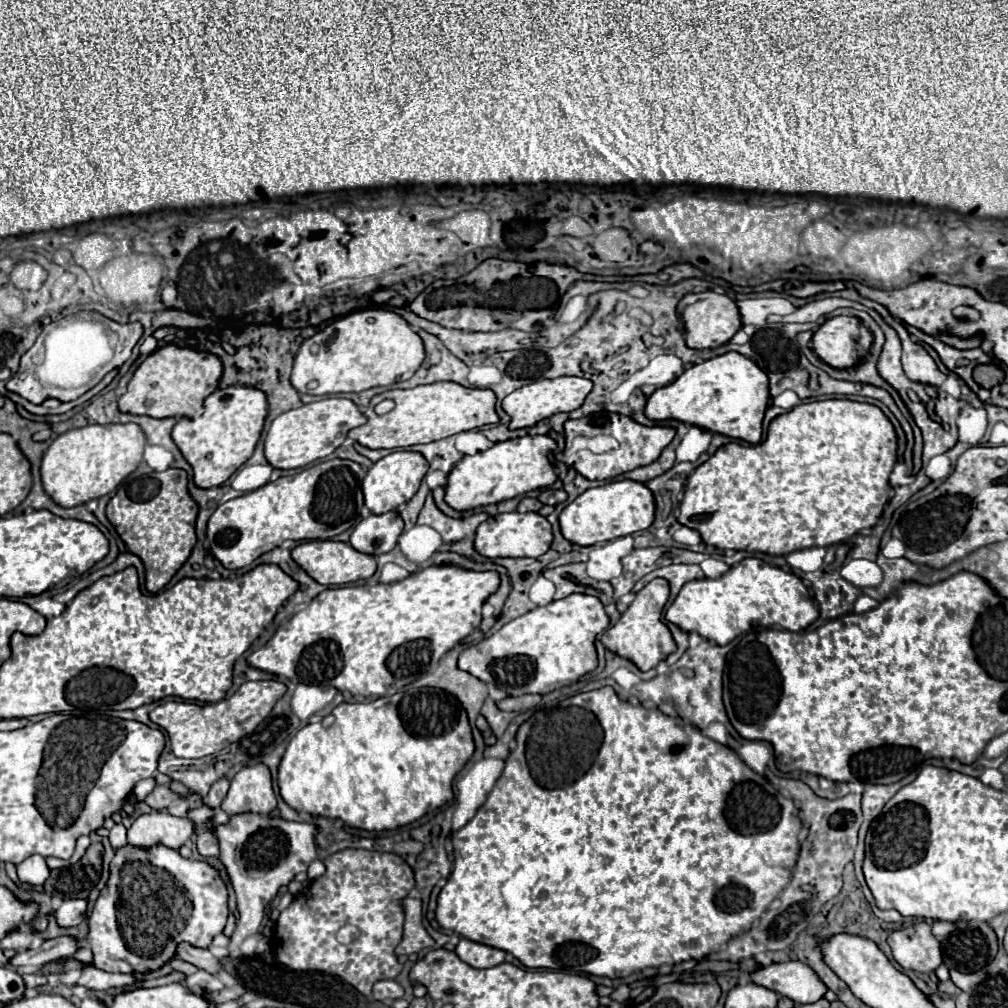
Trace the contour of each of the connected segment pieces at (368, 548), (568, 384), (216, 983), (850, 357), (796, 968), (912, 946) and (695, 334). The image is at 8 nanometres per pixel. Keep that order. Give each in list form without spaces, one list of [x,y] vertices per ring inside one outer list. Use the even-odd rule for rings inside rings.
[[[387,512],[387,514],[379,514],[379,516],[371,514],[369,518],[361,520],[357,524],[357,528],[351,532],[351,546],[369,556],[387,554],[397,546],[397,538],[401,536],[401,532],[403,532],[403,520],[397,512]]]
[[[561,376],[555,380],[537,380],[531,382],[515,392],[511,392],[509,396],[505,396],[503,400],[503,410],[511,416],[511,430],[519,430],[519,428],[527,428],[527,426],[535,426],[537,422],[559,414],[559,412],[571,412],[575,408],[579,408],[587,394],[591,392],[593,382],[587,378],[577,378],[577,376]]]
[[[201,970],[195,972],[193,976],[187,976],[185,984],[187,984],[187,988],[191,988],[195,992],[205,992],[205,990],[215,992],[215,990],[223,990],[225,988],[217,976],[209,974],[209,972],[201,972]]]
[[[835,316],[825,320],[813,334],[815,354],[831,368],[845,370],[857,366],[869,352],[873,336],[853,316]]]
[[[785,962],[759,968],[751,980],[781,996],[787,996],[797,1006],[813,1004],[827,994],[825,982],[803,962]]]
[[[925,922],[891,932],[889,946],[893,950],[893,958],[905,970],[929,974],[929,972],[935,972],[937,966],[943,962],[941,944],[931,934],[929,924]]]
[[[713,290],[699,292],[699,294],[687,294],[677,306],[677,312],[685,324],[685,340],[687,346],[693,350],[705,350],[705,348],[719,348],[727,344],[737,330],[741,330],[741,314],[737,304],[725,296],[717,294]]]

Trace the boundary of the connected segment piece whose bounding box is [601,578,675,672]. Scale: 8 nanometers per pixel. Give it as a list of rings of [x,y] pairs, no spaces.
[[[663,578],[651,580],[641,592],[635,594],[635,600],[631,606],[621,614],[615,626],[611,626],[607,632],[603,632],[601,642],[611,650],[613,654],[631,660],[641,672],[647,672],[655,668],[663,658],[667,658],[671,652],[675,652],[675,640],[669,632],[669,628],[661,620],[661,612],[669,598],[669,584]]]

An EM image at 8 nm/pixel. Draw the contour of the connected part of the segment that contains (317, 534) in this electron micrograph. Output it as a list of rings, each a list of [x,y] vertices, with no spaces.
[[[325,460],[221,504],[207,524],[211,554],[229,570],[249,566],[285,540],[329,540],[361,520],[363,468],[351,460]]]

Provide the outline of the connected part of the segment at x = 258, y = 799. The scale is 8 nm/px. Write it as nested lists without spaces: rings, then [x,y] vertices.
[[[265,764],[245,766],[231,780],[227,798],[223,800],[223,810],[229,816],[255,812],[267,816],[277,806],[277,798],[271,786],[271,774]]]

